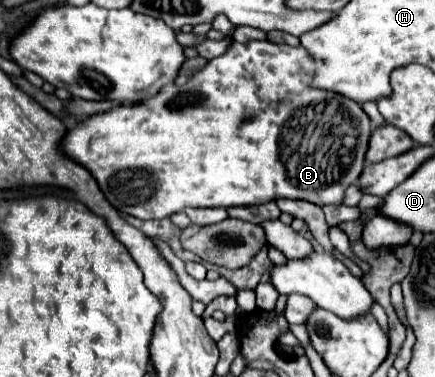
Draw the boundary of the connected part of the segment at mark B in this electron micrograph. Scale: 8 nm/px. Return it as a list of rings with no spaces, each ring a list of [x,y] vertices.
[[[233,41],[229,49],[209,61],[199,73],[191,77],[191,81],[183,87],[177,87],[173,83],[165,85],[159,89],[157,95],[145,99],[143,103],[137,105],[121,105],[105,113],[97,113],[91,117],[85,117],[79,121],[73,129],[67,129],[65,139],[61,139],[61,149],[67,157],[71,157],[75,163],[81,163],[97,181],[101,187],[103,195],[107,201],[121,213],[133,215],[137,219],[163,219],[171,217],[173,213],[179,213],[187,207],[233,207],[233,205],[255,205],[255,203],[265,203],[273,201],[279,197],[289,197],[289,199],[303,199],[311,201],[319,207],[335,203],[341,205],[343,193],[349,185],[357,181],[361,175],[363,163],[365,163],[365,151],[369,145],[369,133],[371,133],[371,121],[363,113],[361,105],[355,101],[349,101],[347,97],[341,97],[337,93],[325,93],[321,89],[313,89],[309,81],[313,81],[313,61],[309,61],[309,53],[301,47],[289,47],[289,45],[275,45],[269,41],[251,41],[251,43],[237,43]]]

